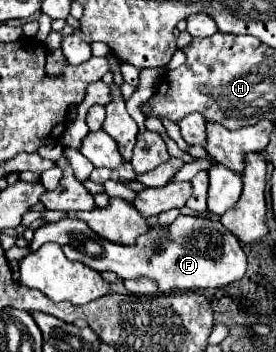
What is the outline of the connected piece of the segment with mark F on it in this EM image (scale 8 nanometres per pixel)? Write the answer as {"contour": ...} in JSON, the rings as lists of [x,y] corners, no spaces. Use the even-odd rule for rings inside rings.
{"contour":[[[179,215],[173,225],[165,229],[153,225],[145,235],[137,239],[133,247],[125,247],[93,235],[93,231],[89,231],[89,227],[85,227],[85,223],[81,223],[79,219],[65,217],[61,221],[45,223],[35,229],[35,237],[29,247],[37,251],[47,241],[59,243],[67,259],[85,263],[95,271],[113,271],[121,279],[153,279],[163,295],[171,295],[173,291],[221,289],[233,281],[243,279],[247,271],[247,255],[243,247],[233,233],[225,231],[219,219]]]}

